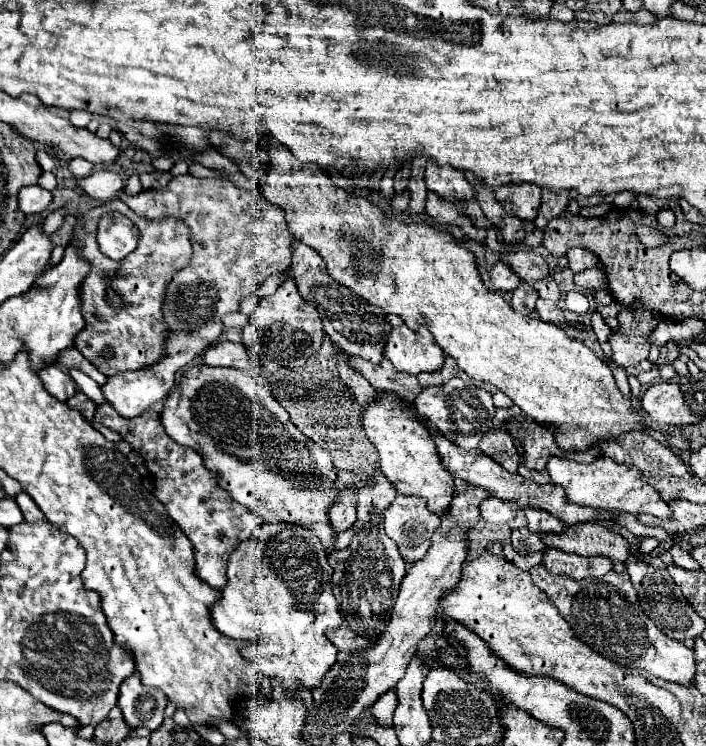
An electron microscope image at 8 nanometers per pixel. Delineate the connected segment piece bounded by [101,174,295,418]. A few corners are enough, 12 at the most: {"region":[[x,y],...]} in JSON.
{"region":[[227,178],[119,192],[193,244],[163,300],[167,354],[101,386],[121,416],[163,400],[265,278],[285,214]]}

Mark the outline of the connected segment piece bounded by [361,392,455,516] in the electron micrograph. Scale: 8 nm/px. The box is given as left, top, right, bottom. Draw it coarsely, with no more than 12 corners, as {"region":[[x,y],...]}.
{"region":[[383,392],[361,422],[399,494],[437,516],[455,494],[413,404]]}

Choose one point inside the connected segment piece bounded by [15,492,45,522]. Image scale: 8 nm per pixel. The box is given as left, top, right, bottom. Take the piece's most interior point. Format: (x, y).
(28, 507)

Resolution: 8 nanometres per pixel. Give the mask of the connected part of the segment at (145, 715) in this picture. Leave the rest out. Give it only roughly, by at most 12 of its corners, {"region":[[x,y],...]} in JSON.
{"region":[[135,672],[121,684],[117,706],[131,728],[155,730],[167,698]]}

